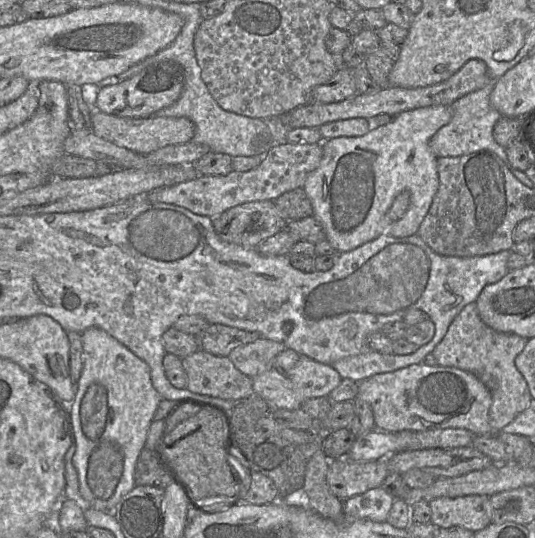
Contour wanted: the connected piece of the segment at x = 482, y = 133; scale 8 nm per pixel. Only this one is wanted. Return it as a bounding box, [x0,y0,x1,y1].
[429,82,512,170]

